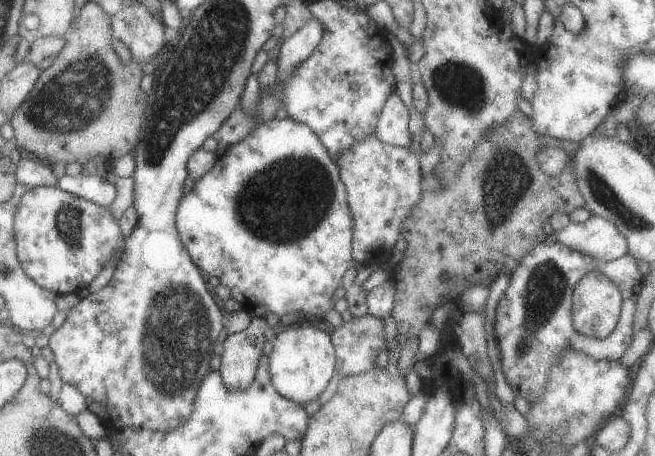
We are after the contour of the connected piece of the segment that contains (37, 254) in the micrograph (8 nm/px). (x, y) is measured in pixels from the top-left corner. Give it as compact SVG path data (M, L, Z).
M39 185L29 189L17 203L12 224L16 257L38 287L55 294L80 295L102 264L117 250L123 237L107 207L100 207L57 187Z

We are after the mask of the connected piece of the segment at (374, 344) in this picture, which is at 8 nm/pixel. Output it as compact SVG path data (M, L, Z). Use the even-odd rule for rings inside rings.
M367 314L351 317L329 335L334 348L334 370L339 378L369 370L375 359L385 349L383 321Z

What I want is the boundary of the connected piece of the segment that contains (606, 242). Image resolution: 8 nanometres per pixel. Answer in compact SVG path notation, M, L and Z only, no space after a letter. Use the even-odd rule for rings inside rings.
M597 215L582 223L570 222L562 230L551 234L568 249L603 262L619 258L627 250L623 235L613 224Z

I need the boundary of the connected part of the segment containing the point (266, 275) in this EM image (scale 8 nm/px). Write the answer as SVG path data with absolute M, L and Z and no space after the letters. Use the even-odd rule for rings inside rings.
M273 117L269 122L257 126L242 141L229 147L223 155L216 156L213 166L199 178L195 178L189 192L183 193L174 214L174 223L181 244L188 252L192 263L203 274L215 276L220 284L228 289L231 298L239 302L241 308L251 317L263 317L265 312L273 312L278 317L295 312L316 314L320 317L322 312L332 308L331 295L336 288L340 287L343 272L353 262L350 255L352 212L347 204L343 183L338 177L337 165L315 133L303 123L295 122L289 117L284 119Z

